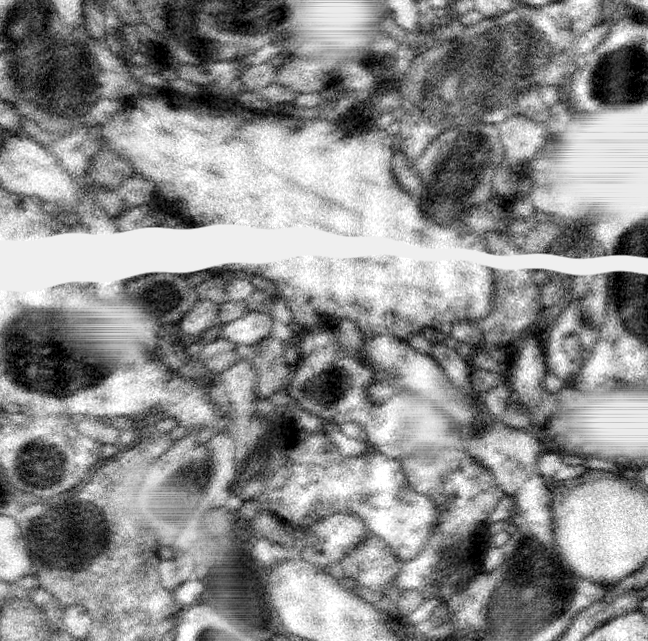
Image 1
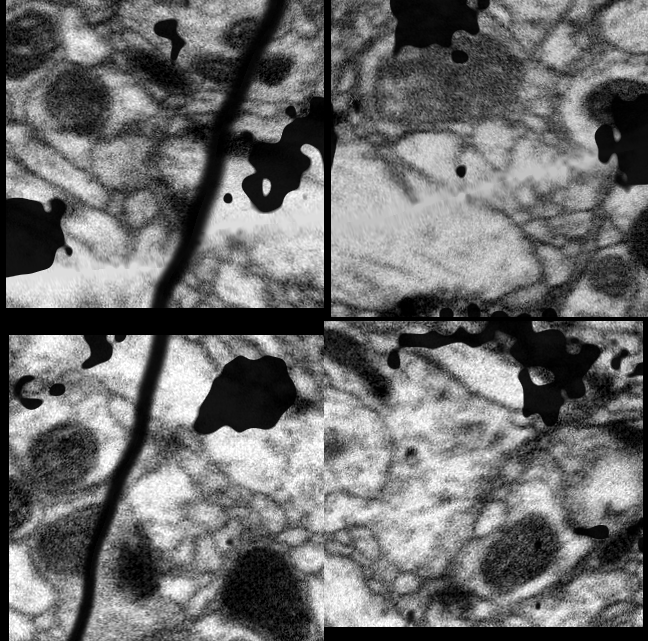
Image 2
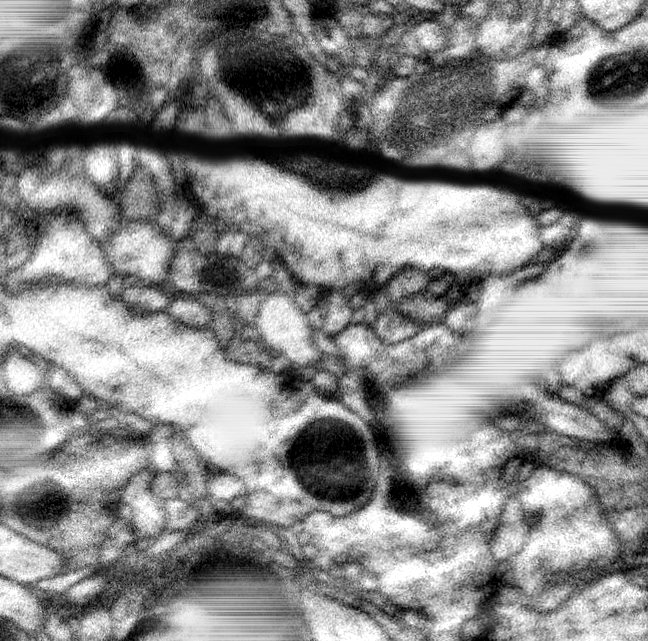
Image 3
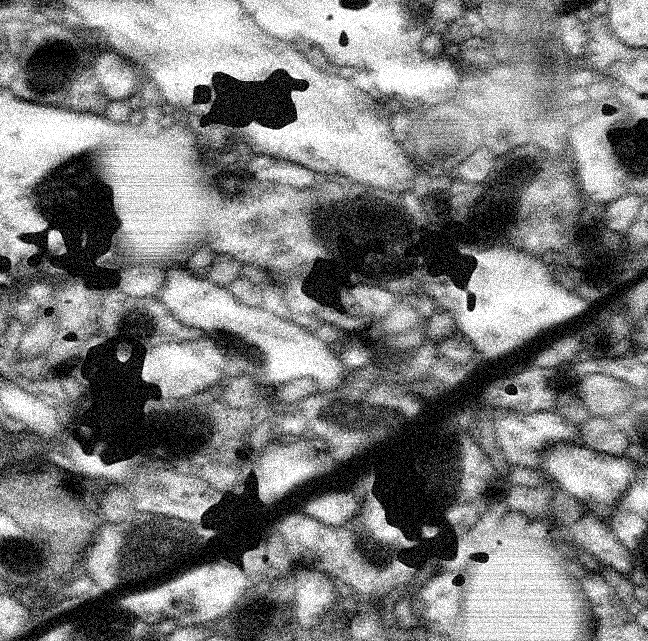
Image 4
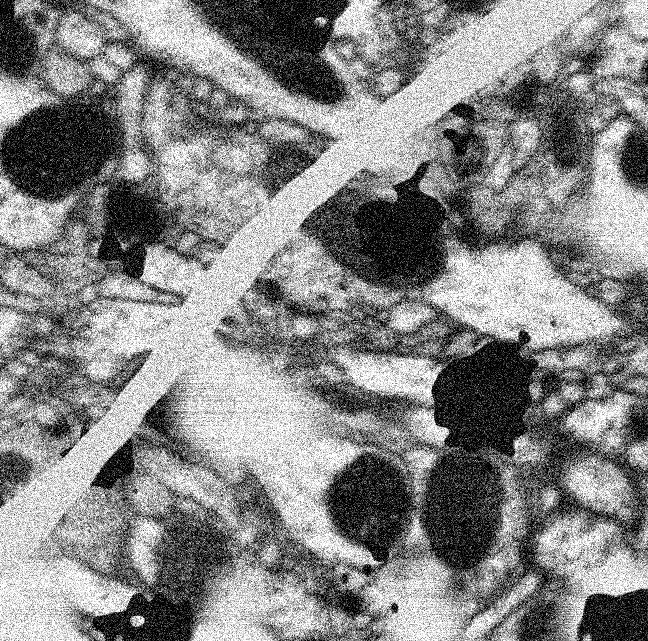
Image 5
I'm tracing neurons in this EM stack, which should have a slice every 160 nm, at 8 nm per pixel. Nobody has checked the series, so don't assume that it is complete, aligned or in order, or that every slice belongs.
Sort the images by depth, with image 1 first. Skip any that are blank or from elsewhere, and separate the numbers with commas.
1, 2, 3, 5, 4

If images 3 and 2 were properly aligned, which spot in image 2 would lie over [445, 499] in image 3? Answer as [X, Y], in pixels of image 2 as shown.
[439, 486]

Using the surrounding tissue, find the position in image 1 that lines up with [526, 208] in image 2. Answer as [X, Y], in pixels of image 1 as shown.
[509, 220]

